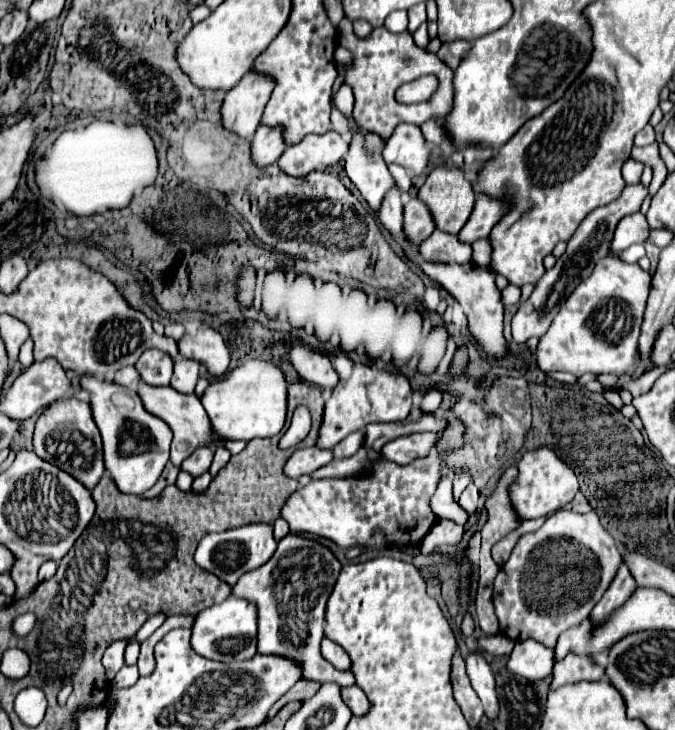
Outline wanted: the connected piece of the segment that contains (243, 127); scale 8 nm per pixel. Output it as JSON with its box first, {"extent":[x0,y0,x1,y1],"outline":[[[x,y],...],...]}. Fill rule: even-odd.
{"extent":[221,71,275,139],"outline":[[[249,71],[231,91],[227,91],[221,115],[223,125],[243,139],[251,139],[261,123],[263,109],[271,97],[275,79],[267,73]]]}

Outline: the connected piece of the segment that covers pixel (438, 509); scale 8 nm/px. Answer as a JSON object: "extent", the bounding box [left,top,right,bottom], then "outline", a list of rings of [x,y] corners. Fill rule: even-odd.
{"extent":[431,477,469,525],"outline":[[[445,477],[439,481],[437,485],[437,491],[435,495],[431,497],[431,509],[433,513],[441,519],[455,519],[459,525],[465,525],[469,515],[467,511],[463,511],[455,501],[453,501],[453,493],[451,493],[451,487],[453,487],[453,479],[451,477]]]}

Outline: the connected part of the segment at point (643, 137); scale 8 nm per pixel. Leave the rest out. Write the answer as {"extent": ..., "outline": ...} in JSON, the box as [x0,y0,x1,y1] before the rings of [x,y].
{"extent":[635,125,655,145],"outline":[[[647,125],[643,131],[639,131],[637,133],[637,137],[635,137],[635,145],[651,145],[655,141],[655,131],[653,131],[653,127],[651,125]]]}

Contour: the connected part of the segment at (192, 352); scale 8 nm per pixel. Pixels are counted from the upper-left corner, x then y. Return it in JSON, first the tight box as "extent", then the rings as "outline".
{"extent":[179,327,231,377],"outline":[[[211,327],[199,329],[193,335],[185,333],[179,339],[179,353],[187,359],[195,359],[203,363],[209,369],[209,373],[215,377],[221,377],[227,371],[231,361],[231,355],[223,337]]]}

